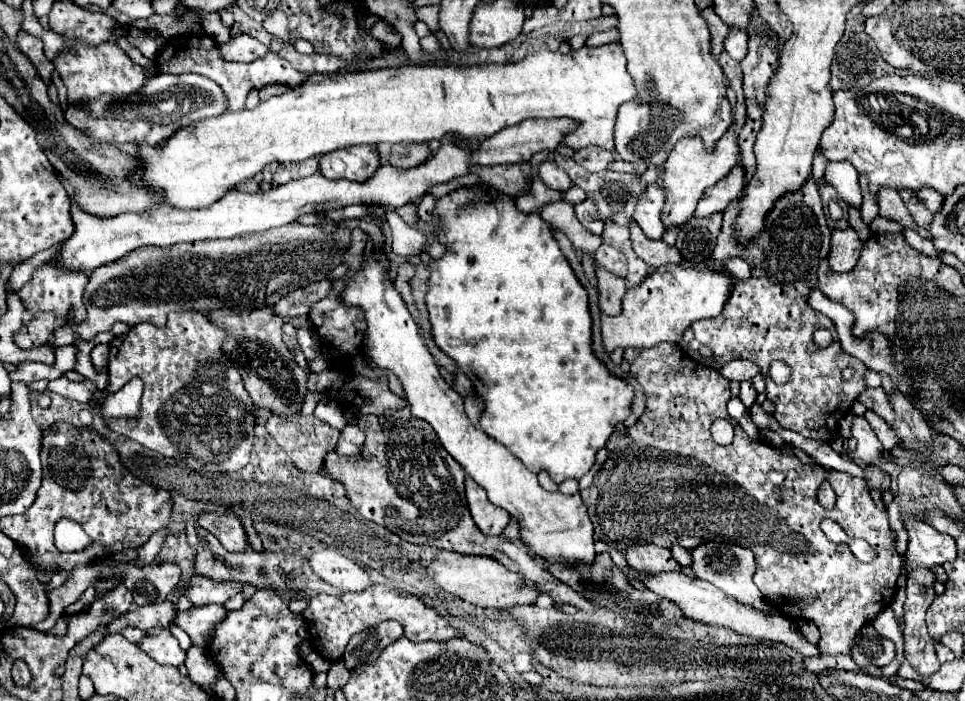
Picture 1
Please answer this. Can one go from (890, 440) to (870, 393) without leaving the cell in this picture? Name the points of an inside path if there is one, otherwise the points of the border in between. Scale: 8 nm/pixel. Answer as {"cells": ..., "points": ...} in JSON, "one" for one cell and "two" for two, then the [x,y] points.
{"cells":"two","points":[[868,409],[872,410],[876,415],[879,415],[885,422],[887,422],[887,424],[889,424],[889,426],[892,429],[894,429]]}

